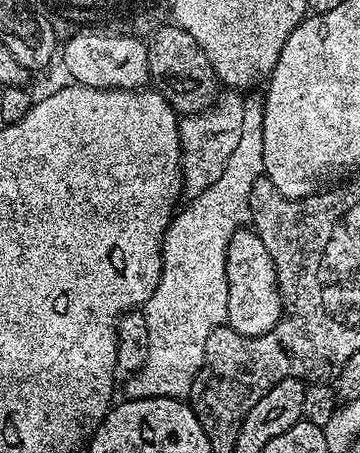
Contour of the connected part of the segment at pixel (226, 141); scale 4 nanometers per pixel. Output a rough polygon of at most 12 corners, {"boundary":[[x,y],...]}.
{"boundary":[[225,90],[177,122],[190,197],[227,166],[243,131],[245,96]]}

